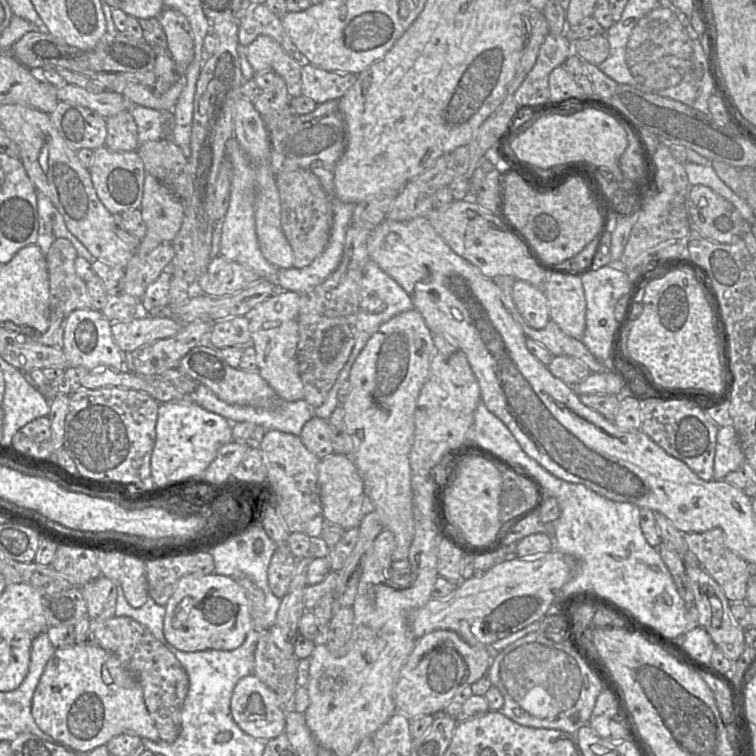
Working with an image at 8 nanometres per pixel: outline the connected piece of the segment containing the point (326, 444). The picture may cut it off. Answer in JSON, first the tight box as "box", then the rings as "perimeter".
{"box":[299,416,333,459],"perimeter":[[[313,416],[302,428],[299,435],[306,448],[319,459],[333,454],[331,430],[327,420]]]}

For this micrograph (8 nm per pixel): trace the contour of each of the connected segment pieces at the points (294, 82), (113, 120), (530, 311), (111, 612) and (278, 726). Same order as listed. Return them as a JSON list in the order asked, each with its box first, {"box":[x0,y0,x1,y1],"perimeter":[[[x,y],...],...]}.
[{"box":[245,35,304,97],"perimeter":[[[259,35],[245,47],[245,55],[255,73],[270,71],[283,78],[290,97],[301,95],[304,63],[290,57],[274,39]]]},{"box":[104,109,138,152],"perimeter":[[[130,109],[106,119],[107,135],[104,146],[116,152],[135,151],[138,146],[137,126]]]},{"box":[512,280,550,329],"perimeter":[[[516,280],[513,284],[512,298],[528,326],[542,329],[550,321],[547,298],[541,288]]]},{"box":[82,576,117,620],"perimeter":[[[104,576],[82,586],[90,620],[104,620],[115,616],[117,582]]]},{"box":[230,674,287,740],"perimeter":[[[253,674],[243,677],[236,684],[231,697],[230,710],[241,730],[254,738],[271,740],[285,732],[287,712],[280,705],[276,693]]]}]

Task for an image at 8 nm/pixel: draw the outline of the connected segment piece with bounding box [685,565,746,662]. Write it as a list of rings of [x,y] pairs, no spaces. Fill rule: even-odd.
[[[685,565],[685,572],[694,596],[698,626],[708,632],[717,649],[730,661],[735,662],[743,653],[746,644],[745,629],[736,624],[731,617],[731,602],[726,598],[721,586],[701,566]]]

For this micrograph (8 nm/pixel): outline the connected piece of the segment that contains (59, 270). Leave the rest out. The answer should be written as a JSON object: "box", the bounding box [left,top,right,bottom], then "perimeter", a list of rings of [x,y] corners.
{"box":[37,238,91,348],"perimeter":[[[57,238],[45,254],[49,276],[49,308],[50,325],[48,330],[37,338],[37,342],[45,346],[62,348],[63,334],[70,313],[77,309],[91,309],[91,300],[86,288],[86,282],[75,271],[76,250],[70,241]]]}

